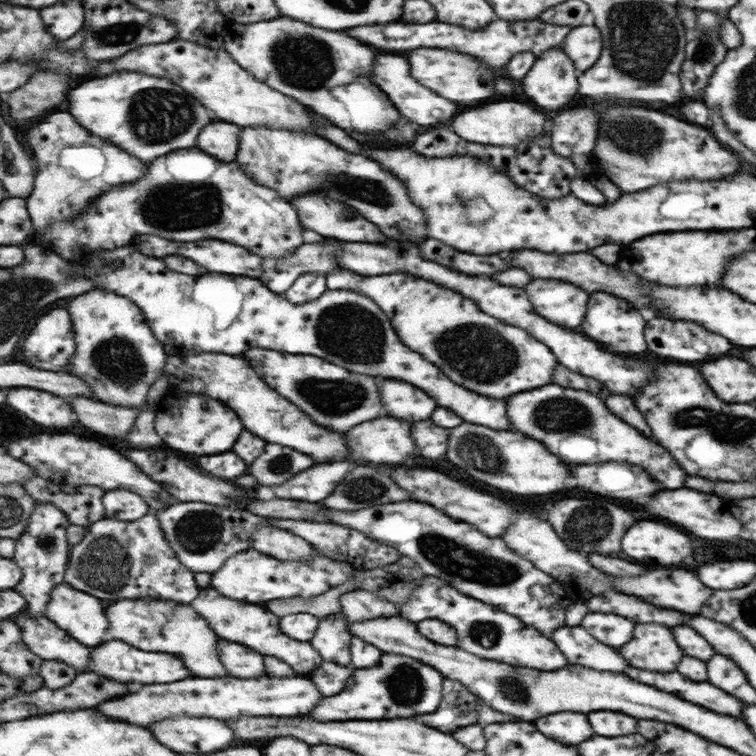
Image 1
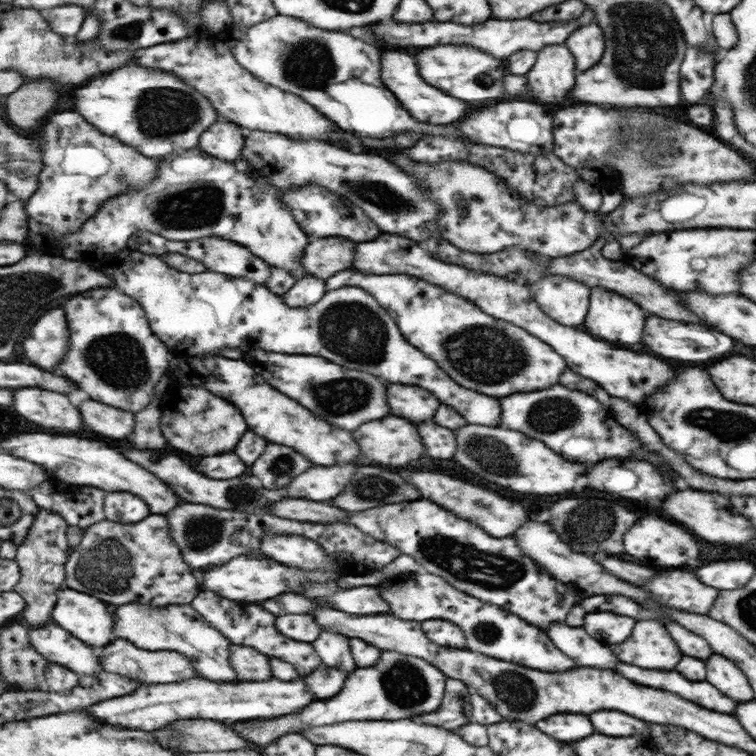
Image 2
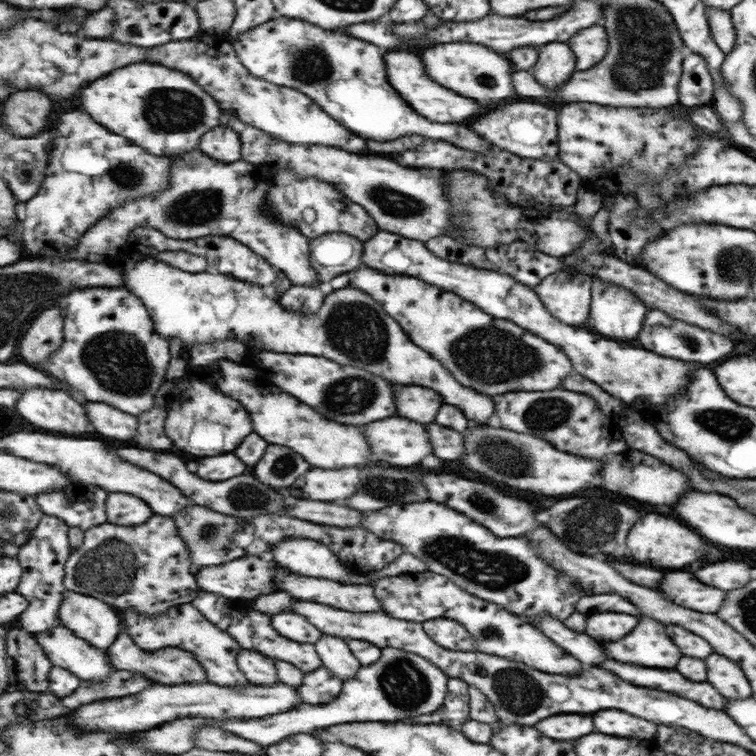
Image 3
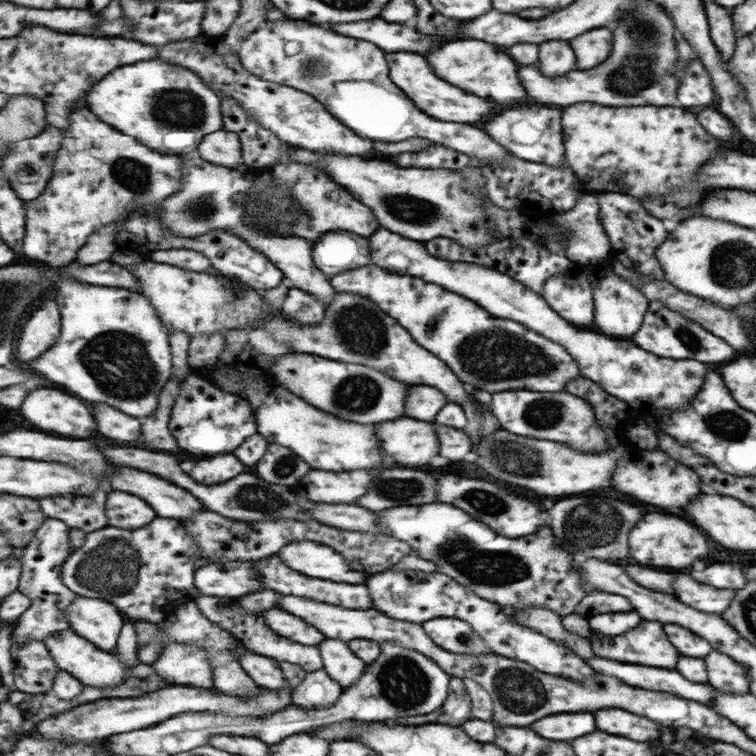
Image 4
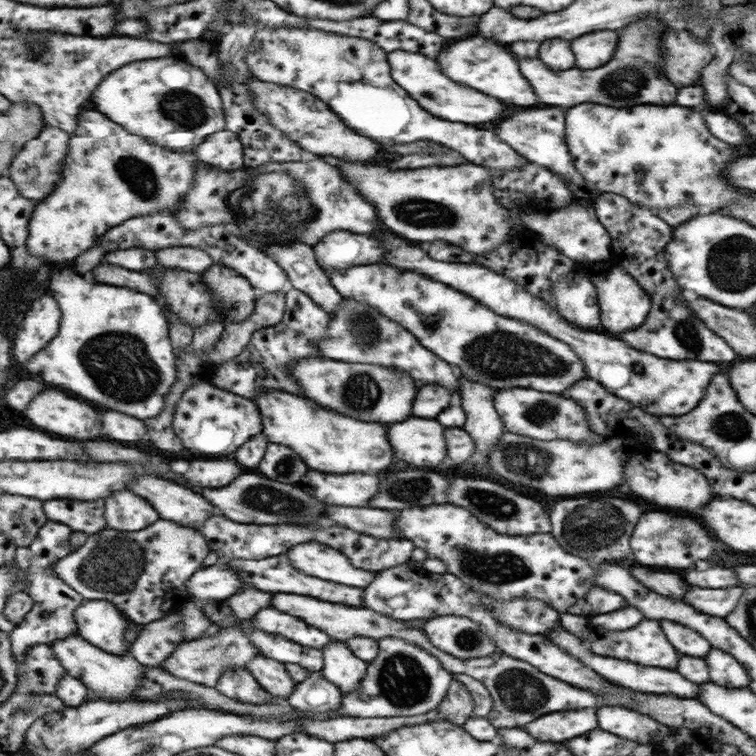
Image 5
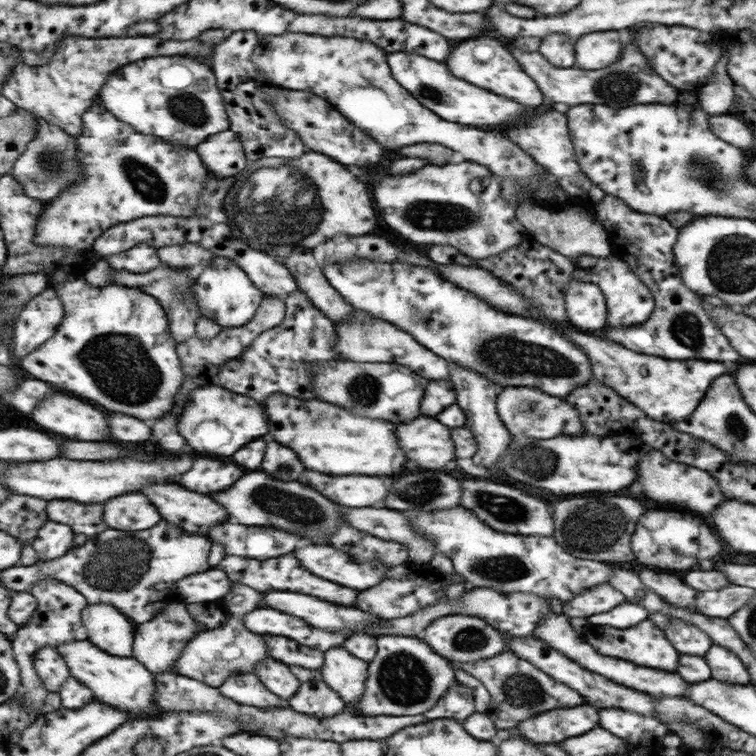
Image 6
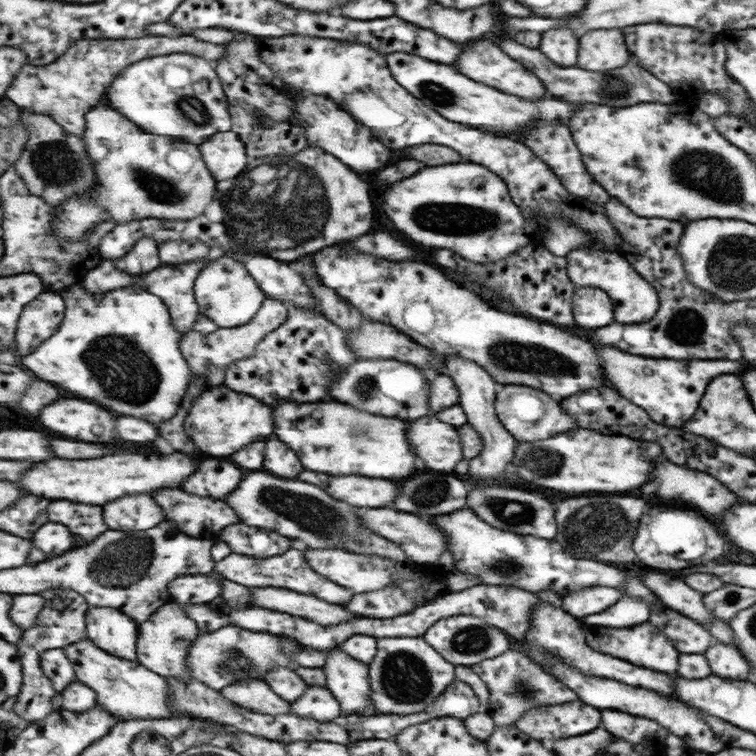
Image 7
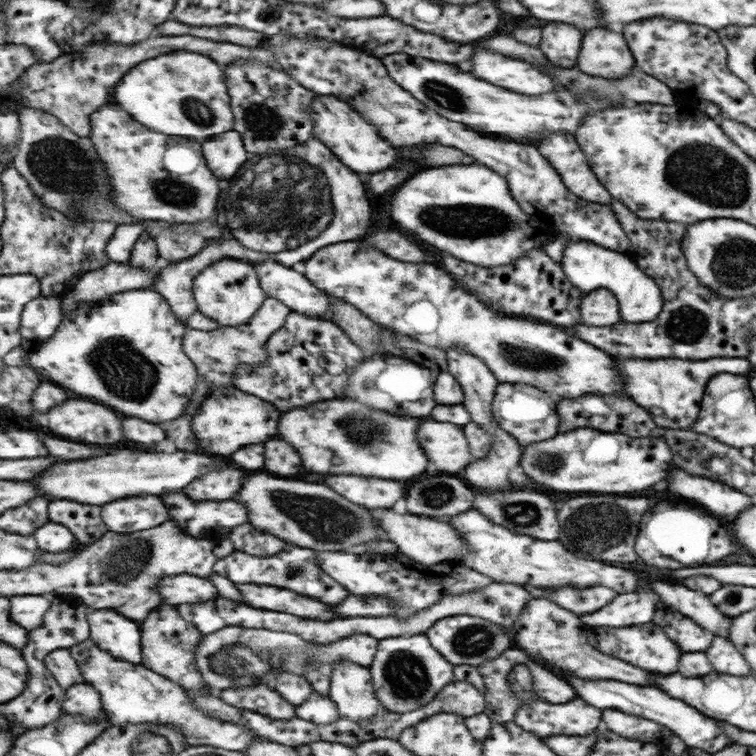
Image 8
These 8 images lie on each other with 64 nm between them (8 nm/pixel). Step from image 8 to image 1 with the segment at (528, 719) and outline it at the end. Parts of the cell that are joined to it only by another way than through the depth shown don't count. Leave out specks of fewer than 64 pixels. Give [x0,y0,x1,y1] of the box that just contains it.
[535,714,593,746]

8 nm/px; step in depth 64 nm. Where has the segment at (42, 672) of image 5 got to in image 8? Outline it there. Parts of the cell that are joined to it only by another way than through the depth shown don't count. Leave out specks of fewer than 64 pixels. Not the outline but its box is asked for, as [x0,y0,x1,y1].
[44,649,85,690]

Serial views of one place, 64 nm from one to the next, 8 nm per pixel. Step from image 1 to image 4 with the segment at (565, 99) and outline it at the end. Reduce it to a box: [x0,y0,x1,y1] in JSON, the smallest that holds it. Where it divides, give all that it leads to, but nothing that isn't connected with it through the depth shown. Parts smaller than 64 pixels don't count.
[536,41,577,76]

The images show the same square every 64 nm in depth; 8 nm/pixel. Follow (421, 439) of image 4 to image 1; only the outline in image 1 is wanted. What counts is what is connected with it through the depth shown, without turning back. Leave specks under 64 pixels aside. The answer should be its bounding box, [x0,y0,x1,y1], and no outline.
[347,418,415,464]

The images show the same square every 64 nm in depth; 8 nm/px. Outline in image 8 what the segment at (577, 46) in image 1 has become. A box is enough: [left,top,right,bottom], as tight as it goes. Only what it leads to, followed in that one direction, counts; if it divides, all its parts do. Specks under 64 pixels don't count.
[577,27,634,78]

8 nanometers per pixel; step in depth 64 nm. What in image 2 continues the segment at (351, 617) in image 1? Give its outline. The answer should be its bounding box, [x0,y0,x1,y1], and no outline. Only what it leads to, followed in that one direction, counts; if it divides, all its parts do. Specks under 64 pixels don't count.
[305,582,389,616]

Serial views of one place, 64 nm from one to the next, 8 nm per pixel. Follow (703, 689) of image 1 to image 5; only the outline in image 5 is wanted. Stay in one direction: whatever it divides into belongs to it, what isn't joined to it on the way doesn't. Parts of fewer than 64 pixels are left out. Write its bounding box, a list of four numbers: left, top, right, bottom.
[547,626,699,698]

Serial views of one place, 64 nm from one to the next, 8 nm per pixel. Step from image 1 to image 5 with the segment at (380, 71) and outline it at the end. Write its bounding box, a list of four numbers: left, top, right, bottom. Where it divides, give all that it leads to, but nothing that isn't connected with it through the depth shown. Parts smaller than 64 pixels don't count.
[390,52,511,124]

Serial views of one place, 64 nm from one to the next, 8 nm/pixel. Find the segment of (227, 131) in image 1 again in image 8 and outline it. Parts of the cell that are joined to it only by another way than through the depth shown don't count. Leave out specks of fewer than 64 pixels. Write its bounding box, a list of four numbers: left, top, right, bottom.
[202,129,251,179]

